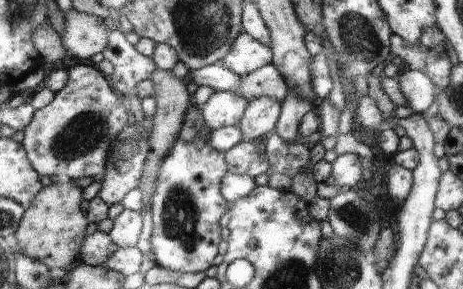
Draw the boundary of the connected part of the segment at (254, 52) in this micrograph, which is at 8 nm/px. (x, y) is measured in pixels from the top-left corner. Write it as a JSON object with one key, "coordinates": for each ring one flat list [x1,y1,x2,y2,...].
{"coordinates":[[241,33,230,52,222,59,230,71,244,77,273,61,273,50,249,33]]}

